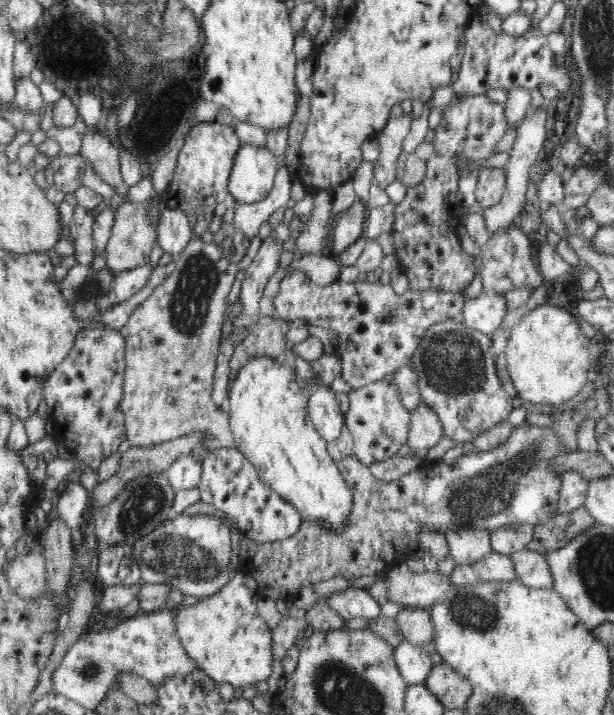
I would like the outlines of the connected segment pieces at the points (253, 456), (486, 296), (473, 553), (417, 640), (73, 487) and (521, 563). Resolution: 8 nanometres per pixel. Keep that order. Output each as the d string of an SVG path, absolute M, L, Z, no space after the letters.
M254 358L240 368L236 382L231 382L227 393L226 411L236 448L256 467L262 482L294 505L302 515L302 522L320 522L332 531L343 527L351 513L352 491L343 480L337 463L327 453L327 442L320 437L309 417L309 397L296 383L296 375L292 374L292 370L282 366L281 359Z
M482 291L480 296L465 303L460 320L464 322L464 327L491 336L500 329L507 311L508 304L504 295Z
M448 530L446 532L449 554L457 564L467 564L493 552L487 530Z
M400 608L396 616L402 638L416 646L424 646L434 637L434 625L427 608Z
M72 481L64 491L57 496L58 501L54 514L62 519L68 528L77 531L81 528L84 512L88 504L89 491L81 483Z
M524 548L511 554L510 559L514 561L517 580L522 584L536 589L553 589L554 579L544 553Z

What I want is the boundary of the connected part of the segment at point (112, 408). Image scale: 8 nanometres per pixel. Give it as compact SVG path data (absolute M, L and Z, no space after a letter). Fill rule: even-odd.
M82 328L68 356L43 384L42 404L49 409L58 442L93 470L127 440L121 409L124 378L125 339L119 330Z

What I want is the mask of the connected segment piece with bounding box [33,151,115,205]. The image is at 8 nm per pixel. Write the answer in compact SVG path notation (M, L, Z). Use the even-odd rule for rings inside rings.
M61 151L49 158L46 168L33 170L33 177L46 198L55 205L60 204L68 192L75 192L82 186L97 192L108 202L115 199L113 187L95 174L81 154L65 154Z

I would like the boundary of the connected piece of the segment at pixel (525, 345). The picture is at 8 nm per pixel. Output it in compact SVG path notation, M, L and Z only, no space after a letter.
M540 306L526 314L512 328L505 351L506 365L518 395L524 401L553 405L576 396L588 380L590 341L582 334L578 320L562 308Z

